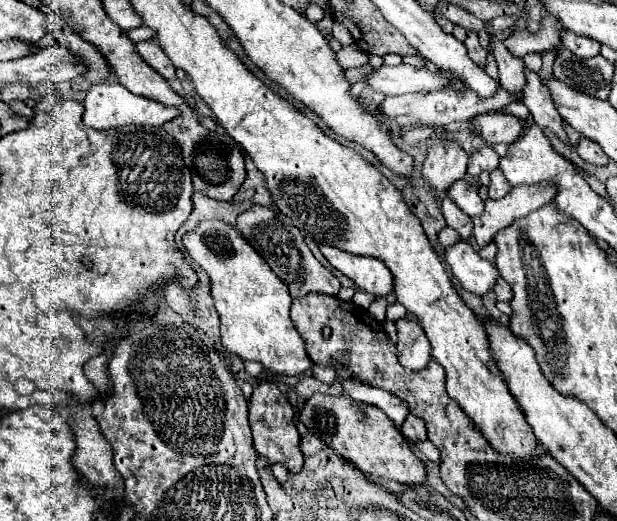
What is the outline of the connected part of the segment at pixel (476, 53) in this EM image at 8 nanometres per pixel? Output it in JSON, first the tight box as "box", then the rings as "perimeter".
{"box":[464,32,488,66],"perimeter":[[[468,32],[468,40],[464,42],[466,44],[466,48],[468,48],[468,56],[476,62],[476,64],[480,64],[480,66],[486,66],[488,64],[488,54],[486,54],[486,50],[480,46],[480,42],[478,42],[478,34],[474,34],[474,32]]]}

